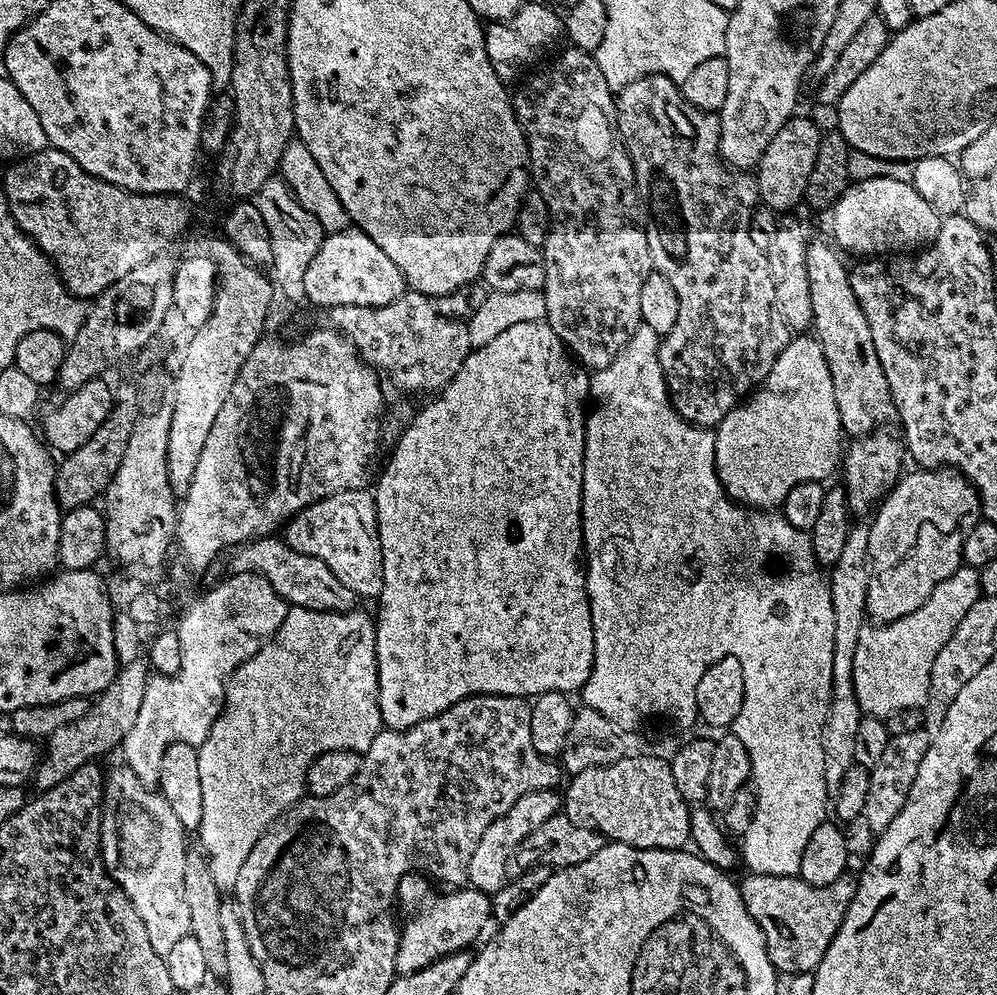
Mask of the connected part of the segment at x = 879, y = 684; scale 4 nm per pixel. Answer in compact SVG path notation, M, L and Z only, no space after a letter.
M961 566L953 576L946 578L946 582L936 585L934 594L930 594L918 610L897 620L866 626L858 638L854 658L854 686L860 711L887 718L898 710L923 709L926 685L930 682L930 666L934 666L938 650L950 642L950 634L954 634L966 610L970 610L981 595L979 571Z

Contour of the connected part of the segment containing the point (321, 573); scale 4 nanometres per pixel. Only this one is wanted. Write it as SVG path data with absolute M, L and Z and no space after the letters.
M269 534L250 540L246 544L237 544L231 549L231 556L233 573L253 572L258 574L292 608L305 608L315 612L351 612L357 607L358 597L354 594L354 590L350 590L350 586L345 586L343 582L338 582L338 578L334 578L334 573L331 572L330 566L326 566L326 562L322 562L310 554L298 554L298 550L294 550L290 545L285 544L283 539L277 538L275 535Z

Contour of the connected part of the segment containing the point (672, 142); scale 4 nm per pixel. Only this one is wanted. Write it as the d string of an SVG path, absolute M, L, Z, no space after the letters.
M643 76L619 89L614 99L618 130L634 170L638 207L642 213L646 242L650 246L652 267L658 274L662 274L662 278L667 278L670 286L674 286L674 294L678 294L678 322L674 322L674 330L670 330L670 334L666 334L660 341L660 366L664 381L668 384L672 405L676 407L679 416L699 428L715 429L716 425L722 422L724 415L759 386L766 378L766 374L770 374L778 354L782 354L790 339L790 329L784 324L778 312L778 303L774 300L773 279L770 278L767 254L758 250L758 246L754 246L750 238L750 214L758 207L760 191L756 185L755 175L751 171L729 168L721 160L719 115L714 112L703 112L687 103L677 81L671 80L668 76Z

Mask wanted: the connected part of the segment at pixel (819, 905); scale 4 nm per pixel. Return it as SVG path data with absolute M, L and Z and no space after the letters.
M774 874L745 875L738 887L750 918L758 922L762 938L766 938L766 950L777 973L812 974L822 962L846 910L856 893L856 880L851 875L839 876L830 886L810 886L799 876L775 876Z

